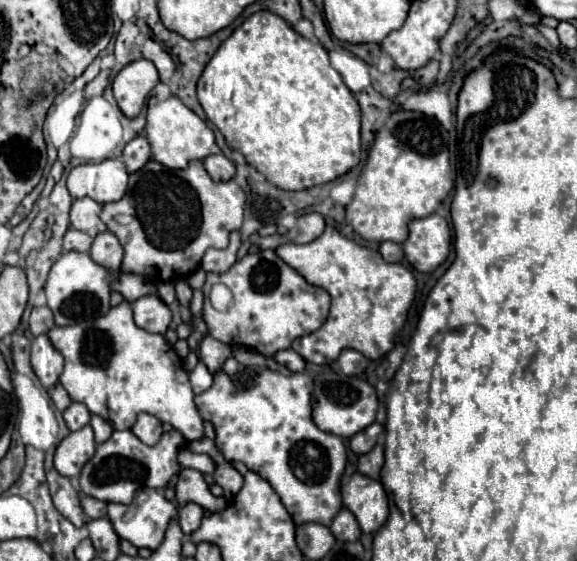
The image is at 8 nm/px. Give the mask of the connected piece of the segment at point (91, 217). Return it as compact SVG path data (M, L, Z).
M84 197L84 199L76 199L72 203L70 209L70 225L78 231L88 233L90 237L96 237L98 233L106 231L106 225L100 219L102 213L102 205Z

